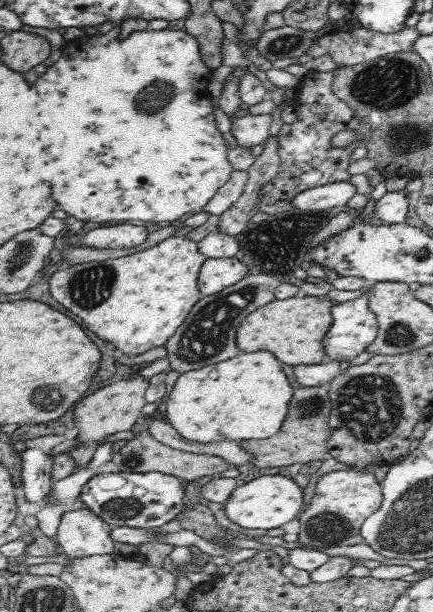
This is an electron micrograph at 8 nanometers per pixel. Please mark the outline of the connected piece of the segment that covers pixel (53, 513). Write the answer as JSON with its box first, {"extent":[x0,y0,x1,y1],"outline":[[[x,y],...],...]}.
{"extent":[37,441,114,538],"outline":[[[114,441],[100,444],[92,464],[76,474],[69,475],[64,479],[53,482],[52,493],[43,508],[37,512],[39,527],[44,535],[54,538],[62,517],[66,513],[72,513],[79,509],[81,502],[79,495],[83,485],[92,477],[102,473],[102,465],[113,460]]]}

